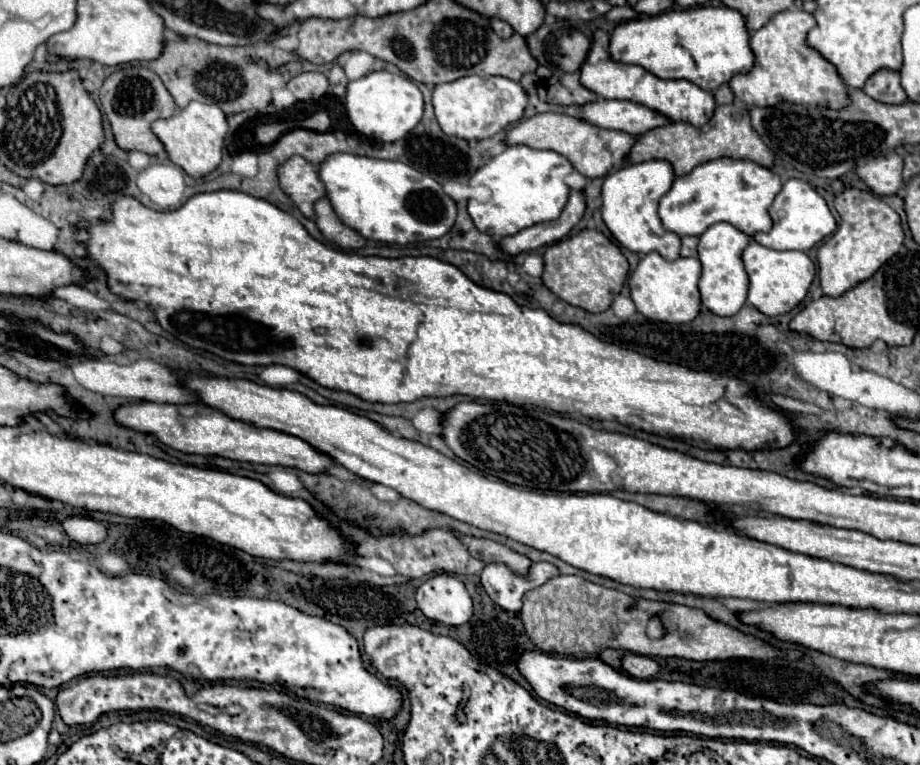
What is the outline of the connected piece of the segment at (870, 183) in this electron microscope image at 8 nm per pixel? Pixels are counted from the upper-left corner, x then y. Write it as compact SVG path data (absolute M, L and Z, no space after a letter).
M898 154L878 156L854 172L878 196L892 196L904 186L902 158Z

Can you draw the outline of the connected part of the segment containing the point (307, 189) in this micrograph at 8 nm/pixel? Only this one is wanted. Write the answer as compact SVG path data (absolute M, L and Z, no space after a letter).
M292 156L278 166L278 182L282 192L286 192L286 196L298 206L298 210L306 218L314 218L312 204L314 200L324 196L324 186L318 180L316 168L308 160Z

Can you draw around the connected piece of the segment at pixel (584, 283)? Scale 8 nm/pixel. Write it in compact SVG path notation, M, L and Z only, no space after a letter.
M582 230L576 236L568 236L544 252L544 274L542 282L560 300L578 306L586 312L604 312L610 308L614 296L622 290L628 276L628 260L598 230Z

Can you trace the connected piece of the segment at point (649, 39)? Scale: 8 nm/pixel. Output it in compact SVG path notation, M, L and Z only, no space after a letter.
M712 6L668 10L658 16L622 22L610 32L608 54L614 62L642 66L646 72L664 80L688 80L702 90L716 90L734 74L748 72L754 64L742 14Z

